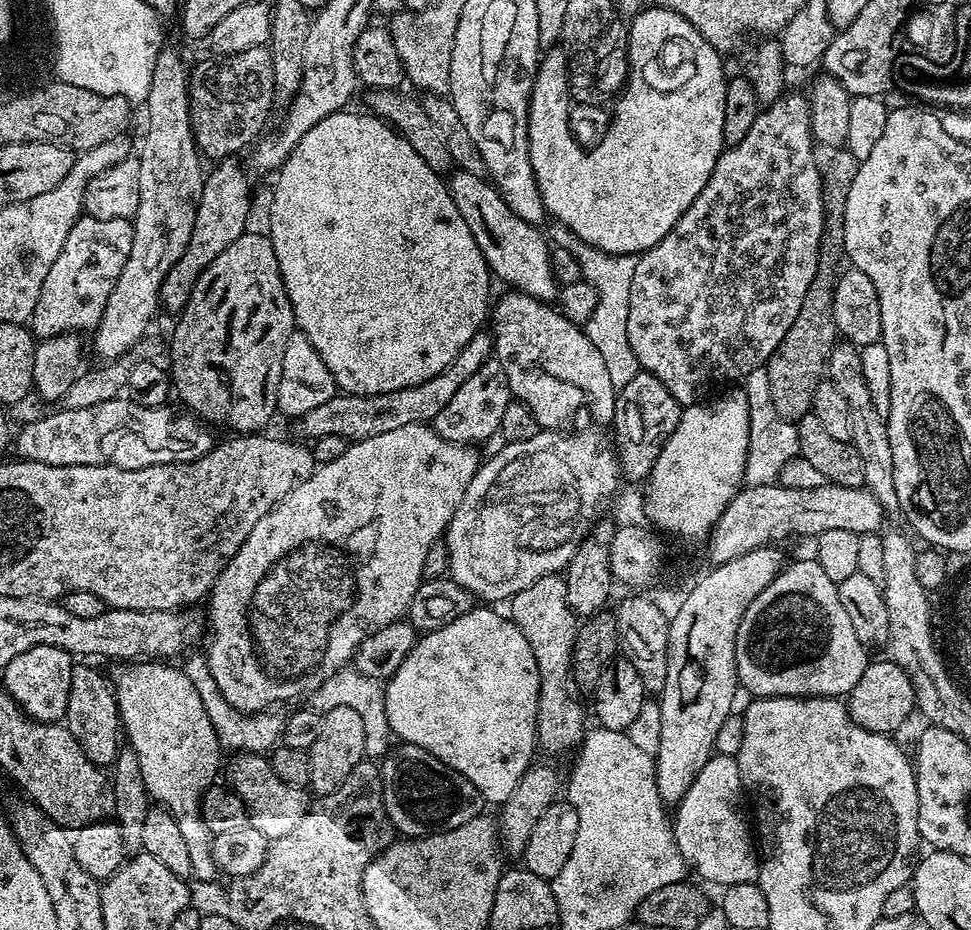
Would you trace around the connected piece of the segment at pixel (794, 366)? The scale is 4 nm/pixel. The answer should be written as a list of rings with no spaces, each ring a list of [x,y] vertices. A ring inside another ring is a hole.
[[[812,294],[807,296],[802,310],[798,312],[798,318],[794,318],[794,326],[790,326],[786,338],[766,365],[770,380],[770,396],[777,417],[781,421],[799,422],[802,417],[812,412],[812,399],[825,375],[826,365],[834,348],[831,340],[837,339],[837,336],[836,325],[832,323],[831,299],[817,299]]]

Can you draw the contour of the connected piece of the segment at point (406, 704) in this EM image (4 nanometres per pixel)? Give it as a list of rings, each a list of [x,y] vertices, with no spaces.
[[[474,606],[468,612],[463,612],[461,616],[454,617],[449,624],[441,624],[439,627],[425,631],[417,639],[416,644],[406,654],[404,661],[398,666],[398,670],[387,680],[384,690],[385,712],[389,720],[389,733],[397,741],[405,744],[413,744],[438,758],[448,768],[453,768],[462,778],[466,778],[478,789],[480,795],[484,797],[489,805],[502,806],[512,797],[520,781],[529,775],[528,763],[532,760],[532,755],[537,755],[538,741],[536,738],[536,715],[538,714],[538,698],[540,697],[540,671],[538,662],[534,662],[534,650],[530,648],[530,642],[518,630],[518,626],[507,615],[499,616],[495,612],[495,607],[484,606],[480,608]]]

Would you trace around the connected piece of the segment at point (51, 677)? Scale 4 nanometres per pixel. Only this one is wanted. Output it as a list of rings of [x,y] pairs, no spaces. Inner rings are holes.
[[[34,646],[26,654],[18,654],[2,670],[2,687],[20,705],[25,717],[41,724],[64,720],[64,711],[70,694],[70,678],[74,667],[73,657],[58,646]]]

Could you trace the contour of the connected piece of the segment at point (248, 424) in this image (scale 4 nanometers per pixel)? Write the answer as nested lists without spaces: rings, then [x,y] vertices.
[[[245,230],[228,249],[206,265],[190,290],[184,308],[175,317],[170,375],[179,403],[209,426],[221,424],[236,434],[256,434],[277,415],[276,395],[286,342],[296,328],[294,310],[280,277],[278,258],[263,231]]]

